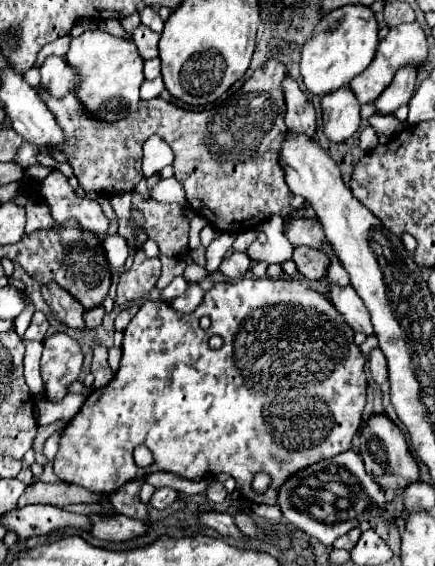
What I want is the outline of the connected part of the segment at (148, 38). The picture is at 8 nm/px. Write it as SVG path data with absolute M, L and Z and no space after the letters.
M139 25L135 31L133 31L133 39L135 39L135 45L141 53L143 59L153 59L159 55L159 49L157 49L157 43L159 43L159 33L151 31L149 27L145 25Z

